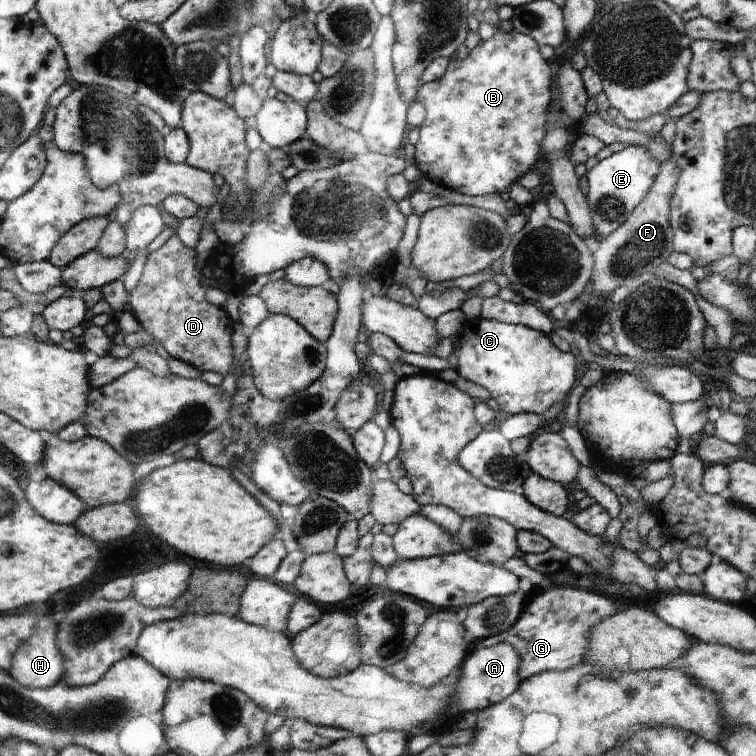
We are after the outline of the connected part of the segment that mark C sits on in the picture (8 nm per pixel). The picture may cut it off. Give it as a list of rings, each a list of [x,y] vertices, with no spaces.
[[[474,318],[450,336],[453,360],[459,376],[478,384],[498,402],[500,415],[542,414],[540,408],[550,408],[554,402],[566,400],[576,384],[576,358],[562,352],[542,331],[503,323],[499,320]]]

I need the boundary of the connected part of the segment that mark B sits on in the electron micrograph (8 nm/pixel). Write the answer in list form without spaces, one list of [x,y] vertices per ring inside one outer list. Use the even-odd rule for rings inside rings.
[[[498,30],[490,40],[481,40],[464,60],[450,59],[446,74],[440,80],[422,81],[418,89],[417,101],[424,106],[425,116],[419,126],[414,163],[421,177],[435,187],[442,186],[474,197],[507,191],[540,158],[546,112],[552,100],[550,86],[552,70],[542,58],[540,46],[534,38],[517,30],[508,34]]]

